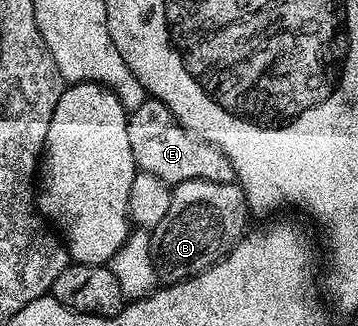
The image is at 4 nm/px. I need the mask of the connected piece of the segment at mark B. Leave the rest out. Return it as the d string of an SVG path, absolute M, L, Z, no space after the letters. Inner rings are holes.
M189 181L173 186L168 215L164 215L164 219L160 219L160 223L150 233L150 257L154 260L155 274L163 282L173 283L187 281L189 277L212 267L220 258L228 256L234 250L236 242L242 240L248 229L246 217L248 218L246 192L237 183Z

